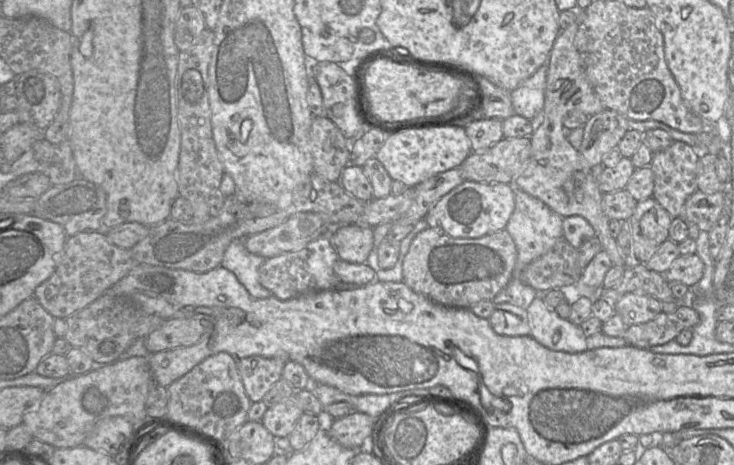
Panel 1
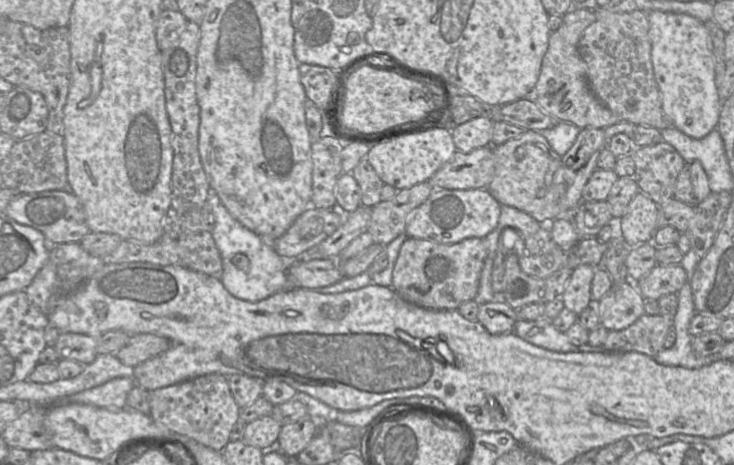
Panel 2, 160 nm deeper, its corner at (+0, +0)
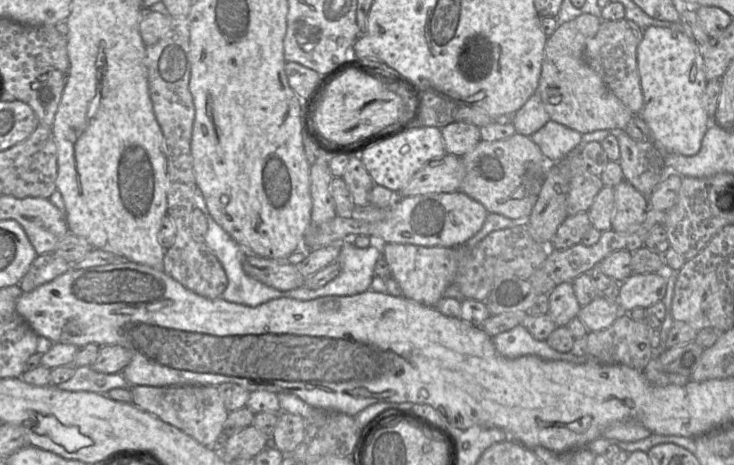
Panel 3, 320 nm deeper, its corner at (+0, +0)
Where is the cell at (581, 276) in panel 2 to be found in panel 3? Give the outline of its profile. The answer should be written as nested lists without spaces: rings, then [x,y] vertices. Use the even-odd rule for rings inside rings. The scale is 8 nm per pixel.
[[[563,282],[554,287],[549,296],[548,314],[558,327],[567,325],[581,309],[572,282]]]

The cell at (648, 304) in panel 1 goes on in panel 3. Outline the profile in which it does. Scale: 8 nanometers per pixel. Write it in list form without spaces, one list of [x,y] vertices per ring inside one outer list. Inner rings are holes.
[[[596,297],[589,304],[581,307],[577,317],[588,331],[600,331],[612,325],[621,313],[617,301]]]

